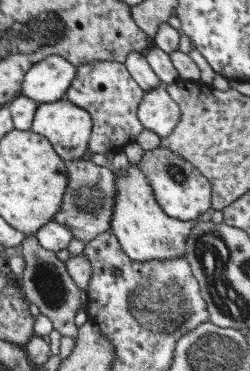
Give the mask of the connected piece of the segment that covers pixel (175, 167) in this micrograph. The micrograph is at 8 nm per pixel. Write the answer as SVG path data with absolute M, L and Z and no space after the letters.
M158 146L153 150L145 150L138 165L149 179L154 188L156 201L167 216L194 222L201 214L211 212L212 184L210 180L180 154Z

